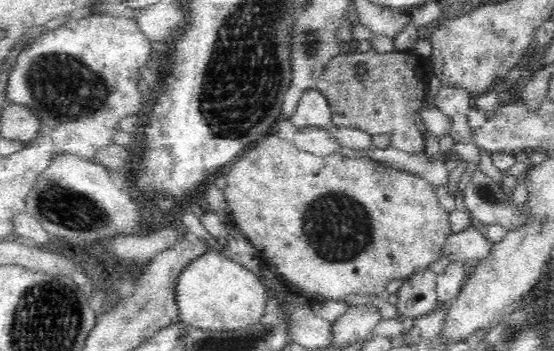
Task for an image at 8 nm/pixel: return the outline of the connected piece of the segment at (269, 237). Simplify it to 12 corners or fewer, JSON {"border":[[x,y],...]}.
{"border":[[277,134],[226,214],[304,292],[377,296],[440,258],[432,185]]}

